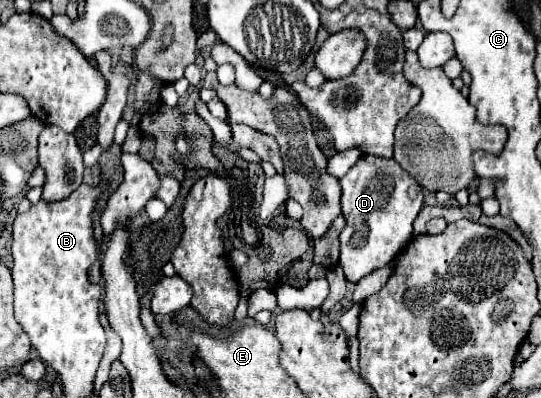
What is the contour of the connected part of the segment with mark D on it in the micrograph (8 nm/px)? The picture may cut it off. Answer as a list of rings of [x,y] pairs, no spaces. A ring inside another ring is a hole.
[[[365,154],[341,180],[341,206],[345,228],[339,236],[339,264],[349,282],[359,282],[377,268],[387,266],[413,238],[413,222],[423,208],[423,190],[393,160]]]

